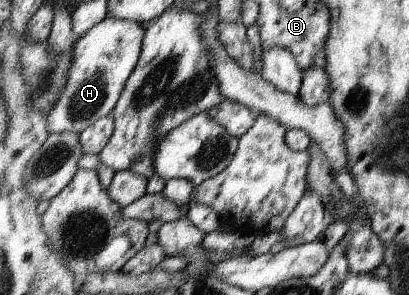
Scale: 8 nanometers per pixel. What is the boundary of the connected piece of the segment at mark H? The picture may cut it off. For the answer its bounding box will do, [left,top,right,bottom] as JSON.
[49,16,147,135]

